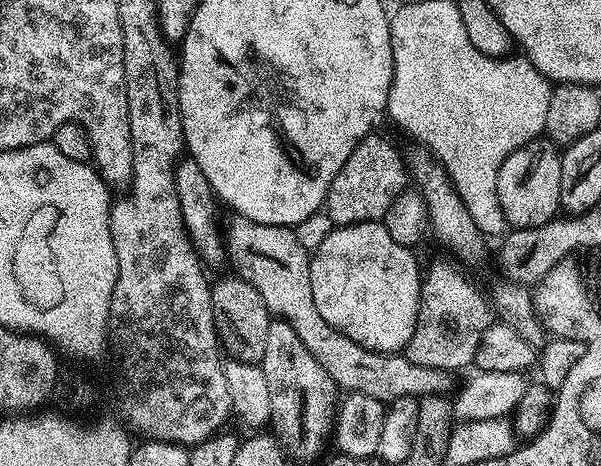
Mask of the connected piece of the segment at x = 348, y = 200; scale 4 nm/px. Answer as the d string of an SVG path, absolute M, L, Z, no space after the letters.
M374 131L364 137L330 183L325 212L334 226L382 220L390 205L408 188L409 172L402 152L397 151L387 136L379 134Z

